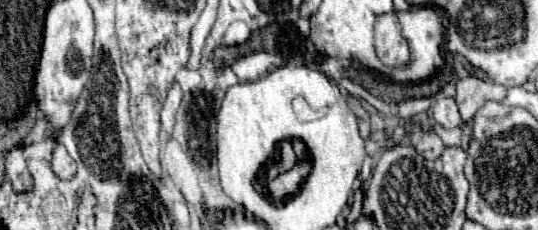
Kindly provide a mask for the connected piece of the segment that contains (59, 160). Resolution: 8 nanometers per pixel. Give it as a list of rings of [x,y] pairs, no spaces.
[[[62,143],[56,145],[54,155],[52,155],[52,161],[50,161],[50,167],[52,167],[52,171],[54,171],[60,179],[70,179],[70,177],[74,175],[76,165],[74,165],[72,157],[68,155],[68,151],[66,151],[66,147],[64,147]]]

